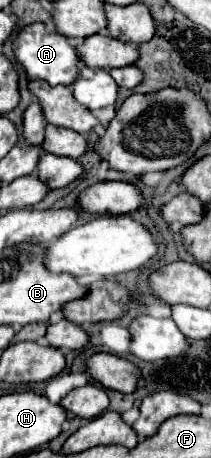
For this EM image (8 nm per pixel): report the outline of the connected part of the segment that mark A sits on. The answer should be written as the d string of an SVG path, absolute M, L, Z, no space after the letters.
M32 23L20 31L16 43L16 59L24 65L30 79L44 79L50 85L72 85L78 79L76 75L80 75L82 57L76 53L76 47L58 31L48 29L44 23Z

